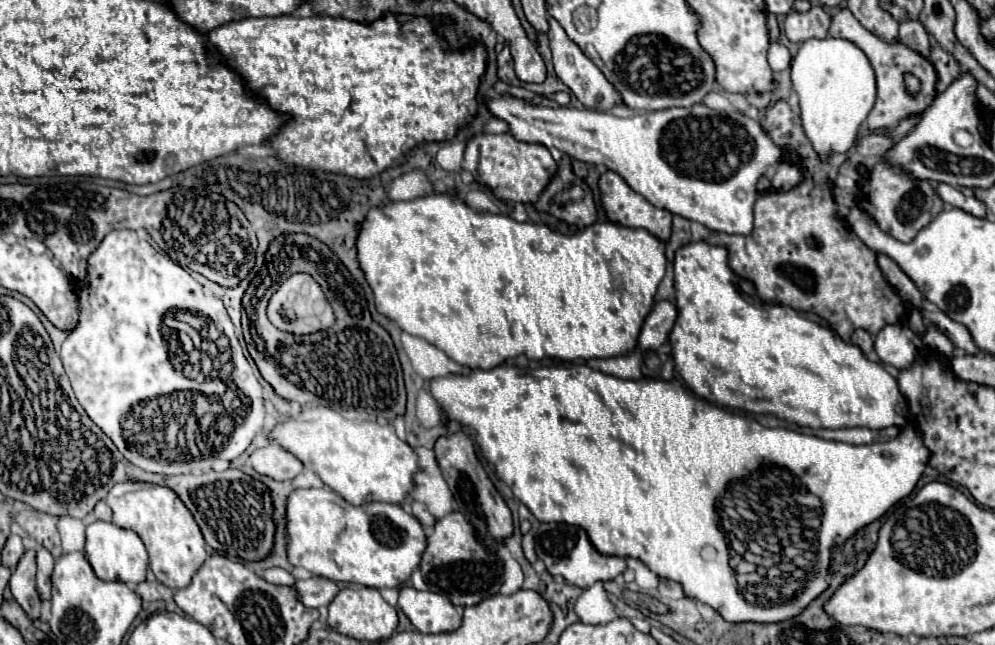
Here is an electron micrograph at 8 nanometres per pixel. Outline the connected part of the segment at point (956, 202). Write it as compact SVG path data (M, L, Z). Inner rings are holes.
M938 183L934 187L934 191L940 195L940 199L948 205L952 205L953 211L965 211L967 210L976 200L976 197L966 197L962 191L946 185L946 183Z

